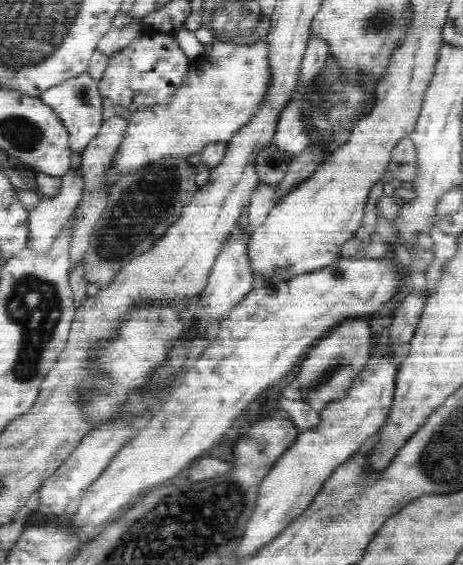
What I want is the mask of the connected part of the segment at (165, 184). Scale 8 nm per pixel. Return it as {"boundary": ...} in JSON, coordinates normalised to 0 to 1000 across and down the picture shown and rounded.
{"boundary":[[[356,278],[300,296],[276,310],[263,310],[238,331],[231,365],[216,388],[205,395],[203,412],[192,423],[192,441],[179,455],[181,488],[190,501],[205,501],[216,510],[238,504],[248,487],[255,487],[263,476],[266,467],[320,444],[341,423],[350,423],[350,416],[359,416],[361,404],[384,391],[397,365],[417,352],[419,343],[430,336],[423,326],[428,306],[423,294],[415,294],[402,280]]]}

